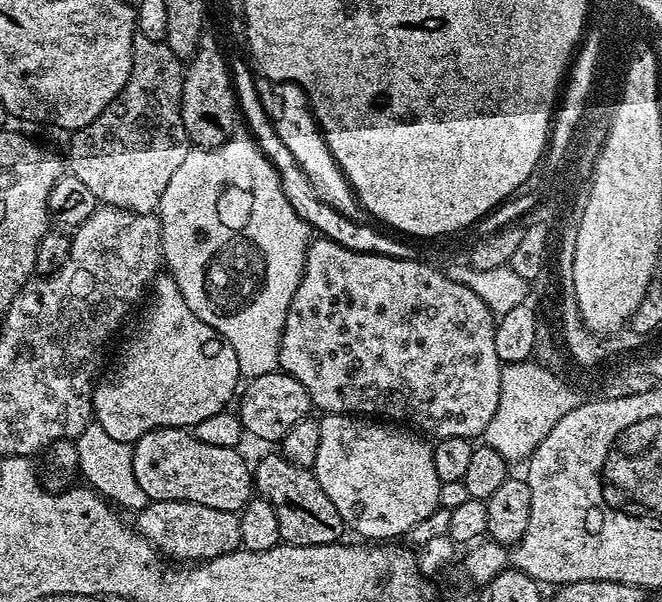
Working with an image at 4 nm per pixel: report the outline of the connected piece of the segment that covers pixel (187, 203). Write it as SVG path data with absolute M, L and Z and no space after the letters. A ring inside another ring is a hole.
M234 134L227 142L217 148L193 147L187 154L182 166L178 166L176 173L170 177L170 186L166 186L166 194L162 194L162 202L158 209L160 225L162 226L162 242L164 243L163 259L170 267L170 274L178 282L178 288L182 290L182 296L186 298L186 304L202 322L206 322L219 336L234 350L238 358L240 375L244 378L261 376L277 371L280 363L280 339L286 322L286 314L290 310L290 302L294 298L294 290L298 290L298 282L304 273L304 263L310 243L310 229L308 223L301 218L290 206L286 194L280 185L280 174L276 167L268 161L268 157L260 148L260 145L252 139L251 135Z

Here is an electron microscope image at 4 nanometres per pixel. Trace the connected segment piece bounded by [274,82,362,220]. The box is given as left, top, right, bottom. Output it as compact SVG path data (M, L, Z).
M284 82L277 88L280 89L276 92L276 104L280 109L274 112L274 123L278 138L282 138L282 143L290 149L294 162L298 162L301 170L308 175L309 182L320 193L321 198L331 208L337 208L346 218L360 220L362 209L356 194L348 184L344 172L336 165L334 154L330 154L330 146L320 130L320 125L316 122L316 116L312 113L312 103L302 90L302 86Z

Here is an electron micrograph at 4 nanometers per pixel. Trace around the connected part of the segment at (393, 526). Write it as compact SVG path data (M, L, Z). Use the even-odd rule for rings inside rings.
M356 414L325 415L320 420L320 429L322 442L318 442L314 469L316 477L322 490L326 490L330 502L338 506L338 514L342 514L345 525L360 535L357 537L372 542L388 542L400 538L396 536L403 537L411 528L418 526L418 522L434 514L438 507L441 482L434 470L432 444L427 439L421 438L415 431L388 422L377 422L372 418L361 418Z

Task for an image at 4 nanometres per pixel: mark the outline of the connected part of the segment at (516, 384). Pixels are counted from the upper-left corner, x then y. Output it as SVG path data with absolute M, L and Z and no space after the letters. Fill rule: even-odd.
M535 360L501 367L498 408L482 433L483 441L510 462L525 461L557 425L560 418L582 402L582 396L561 375Z

